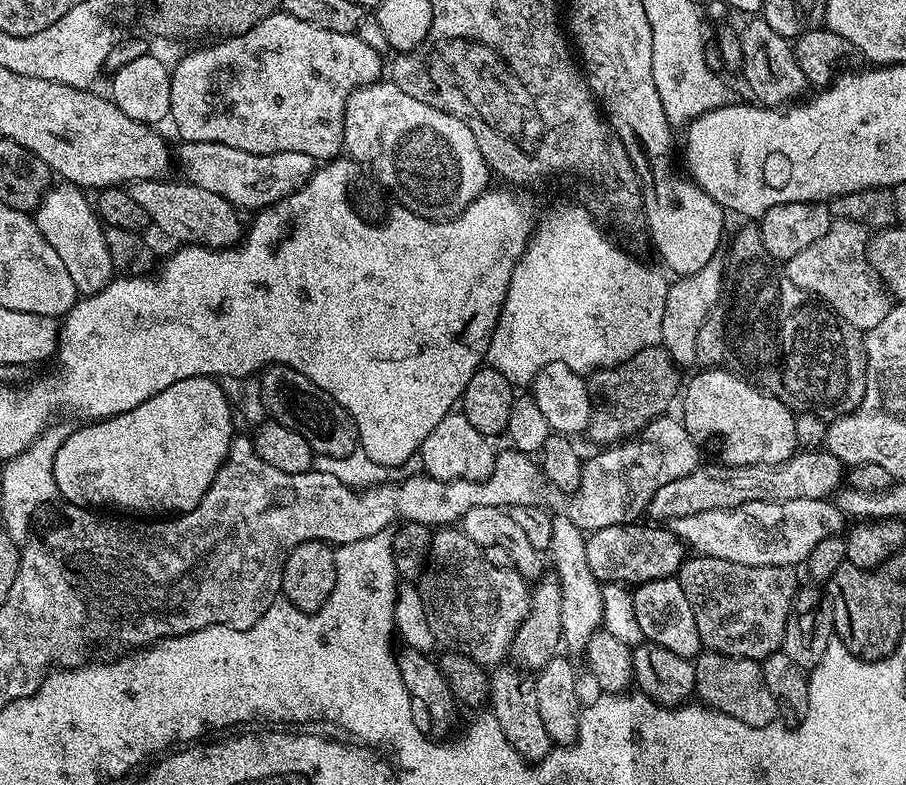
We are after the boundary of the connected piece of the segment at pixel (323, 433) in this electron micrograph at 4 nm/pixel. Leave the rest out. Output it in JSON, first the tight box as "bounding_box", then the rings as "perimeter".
{"bounding_box":[258,364,358,458],"perimeter":[[[271,364],[259,373],[258,383],[267,415],[306,438],[315,455],[346,458],[351,452],[357,451],[358,437],[352,415],[338,406],[330,394],[318,390],[318,386],[314,386],[306,374],[298,374],[298,370],[285,364]]]}

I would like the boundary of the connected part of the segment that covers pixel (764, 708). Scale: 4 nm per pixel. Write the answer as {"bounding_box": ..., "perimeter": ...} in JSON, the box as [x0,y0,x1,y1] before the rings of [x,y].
{"bounding_box":[695,651,778,728],"perimeter":[[[701,651],[696,657],[696,690],[695,695],[709,708],[716,708],[730,718],[738,718],[751,728],[765,728],[778,720],[774,694],[770,694],[766,686],[766,678],[762,678],[760,664],[746,658],[723,656],[717,652]]]}

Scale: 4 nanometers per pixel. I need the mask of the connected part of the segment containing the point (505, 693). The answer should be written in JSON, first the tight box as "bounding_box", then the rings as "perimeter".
{"bounding_box":[487,666,554,762],"perimeter":[[[496,666],[491,669],[488,678],[487,703],[490,705],[491,714],[498,722],[502,734],[506,734],[510,746],[514,746],[514,750],[518,750],[518,754],[524,760],[535,762],[546,758],[546,754],[552,751],[554,737],[546,730],[546,722],[542,722],[535,683],[519,667],[516,667],[517,669],[508,667]]]}

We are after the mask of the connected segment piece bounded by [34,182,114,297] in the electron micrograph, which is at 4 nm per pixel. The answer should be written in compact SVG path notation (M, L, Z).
M61 183L61 188L53 187L44 196L39 208L34 213L34 219L42 238L54 246L58 258L66 265L70 279L74 281L77 293L81 297L98 294L114 278L114 269L110 250L104 233L105 225L96 214L93 201L88 200L81 189L67 183Z

